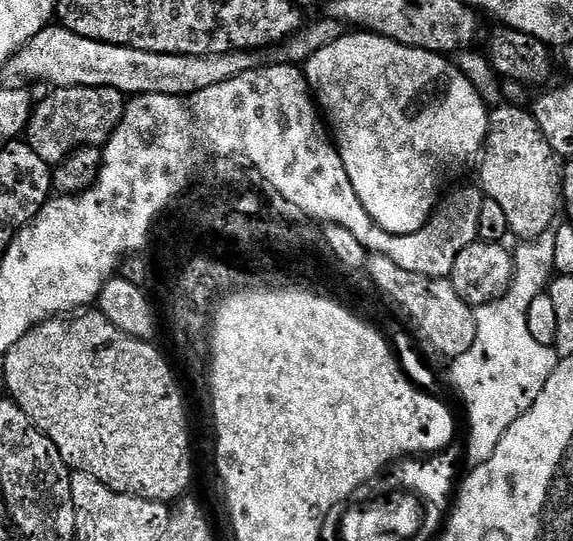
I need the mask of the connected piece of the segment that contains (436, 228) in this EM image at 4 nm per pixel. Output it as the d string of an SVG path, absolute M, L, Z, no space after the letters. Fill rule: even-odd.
M474 184L466 185L460 192L449 195L447 194L441 200L439 208L431 215L429 222L416 234L393 236L391 238L388 255L400 268L432 278L449 278L452 273L451 269L455 265L456 251L461 251L460 245L464 241L469 241L470 244L477 242L481 231L474 227L474 223L484 219L485 192L477 184ZM435 239L454 239L454 243L446 243L446 247L442 247L443 256L440 257L438 264L431 265L424 262L423 256L433 255L436 252L436 250L430 247Z

